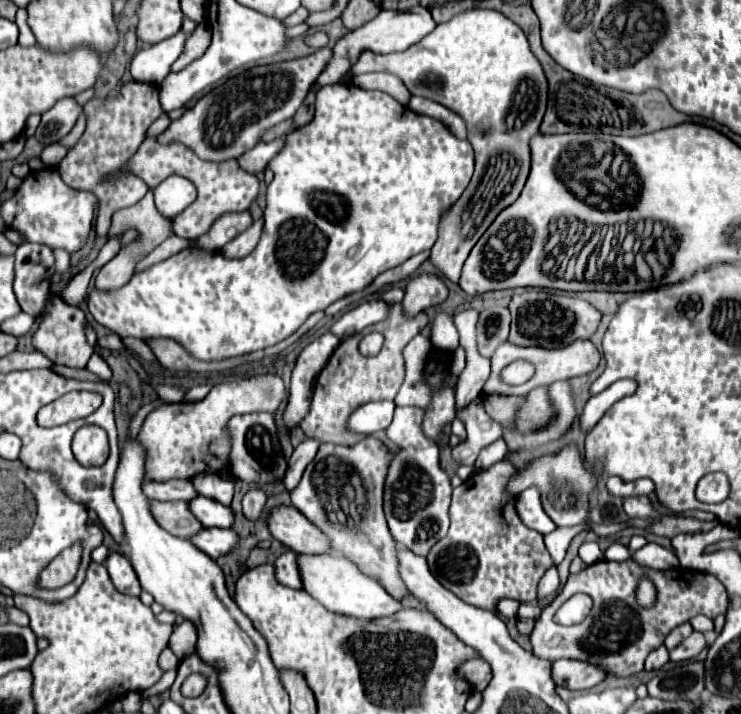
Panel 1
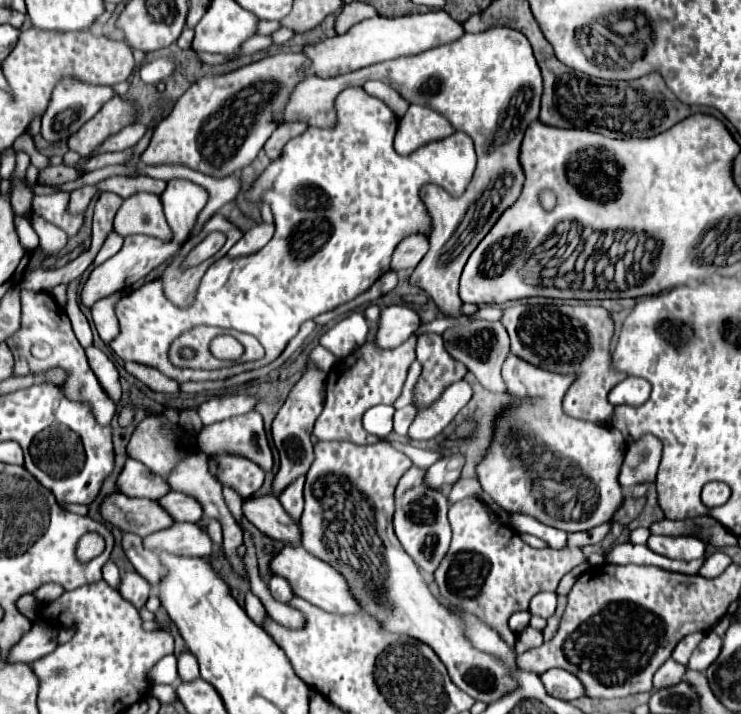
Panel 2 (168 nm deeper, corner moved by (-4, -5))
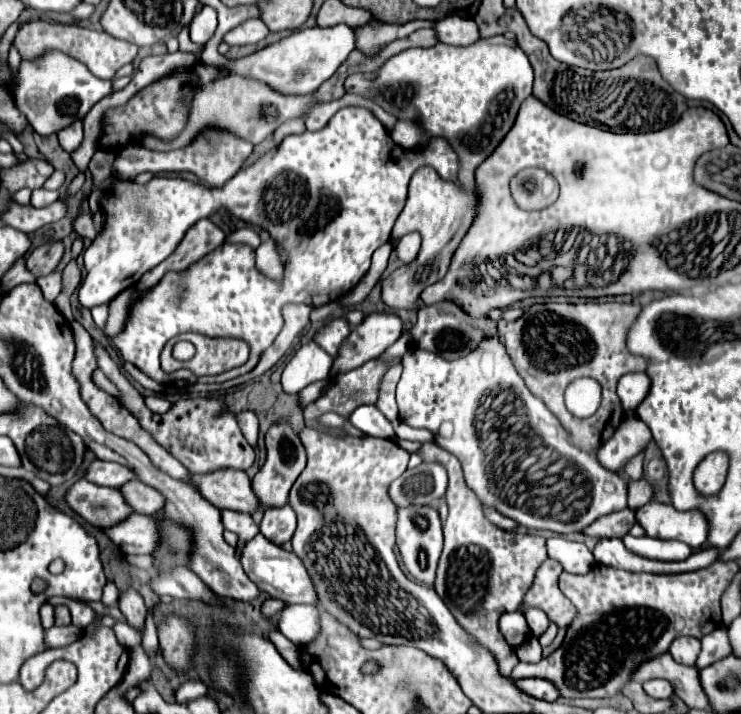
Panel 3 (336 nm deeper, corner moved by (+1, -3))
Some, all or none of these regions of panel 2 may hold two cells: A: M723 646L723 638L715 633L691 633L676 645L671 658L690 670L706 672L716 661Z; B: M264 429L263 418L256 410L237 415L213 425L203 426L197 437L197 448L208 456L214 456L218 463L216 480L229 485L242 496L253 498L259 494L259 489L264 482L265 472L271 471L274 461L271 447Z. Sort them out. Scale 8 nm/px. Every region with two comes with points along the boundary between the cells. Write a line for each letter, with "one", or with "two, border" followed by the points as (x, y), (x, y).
A: two, border (705, 634), (689, 656), (687, 665)
B: two, border (214, 456), (221, 453), (240, 454), (255, 462), (264, 472)

